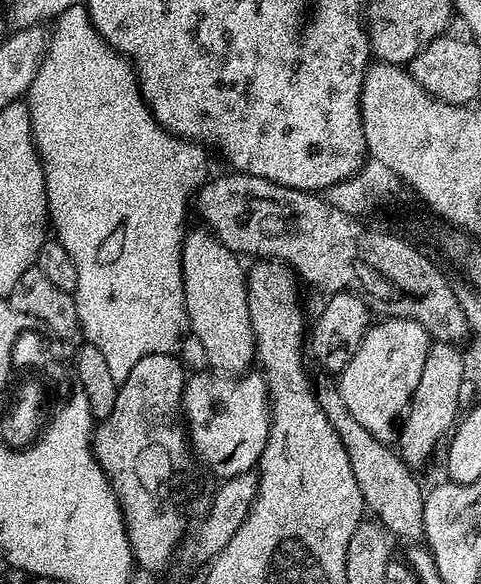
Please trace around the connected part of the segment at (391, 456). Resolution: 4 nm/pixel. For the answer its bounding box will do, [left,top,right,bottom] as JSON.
[317,388,424,539]

